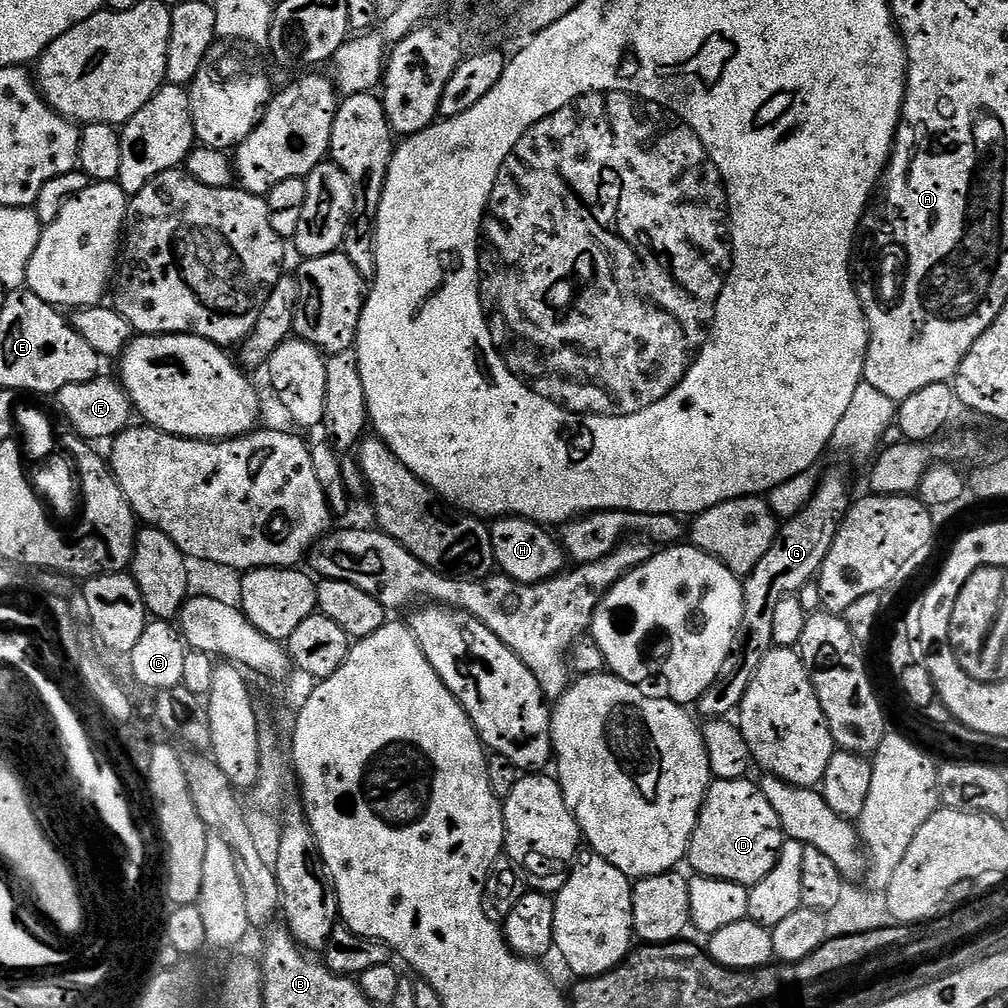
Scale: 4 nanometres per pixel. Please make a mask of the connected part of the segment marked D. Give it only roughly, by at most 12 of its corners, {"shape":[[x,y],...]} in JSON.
{"shape":[[713,779],[695,875],[751,886],[785,839],[755,779]]}

